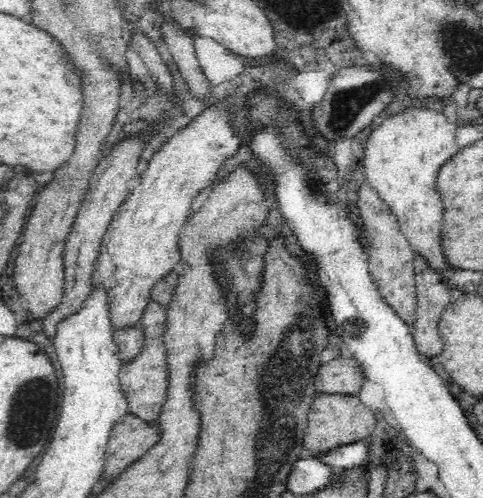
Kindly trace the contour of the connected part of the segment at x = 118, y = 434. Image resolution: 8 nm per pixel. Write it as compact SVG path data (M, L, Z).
M132 415L122 416L113 426L102 478L112 482L130 465L142 459L158 442L158 425L142 423Z

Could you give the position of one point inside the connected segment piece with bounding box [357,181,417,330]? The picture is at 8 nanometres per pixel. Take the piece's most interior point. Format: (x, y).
(391, 261)

